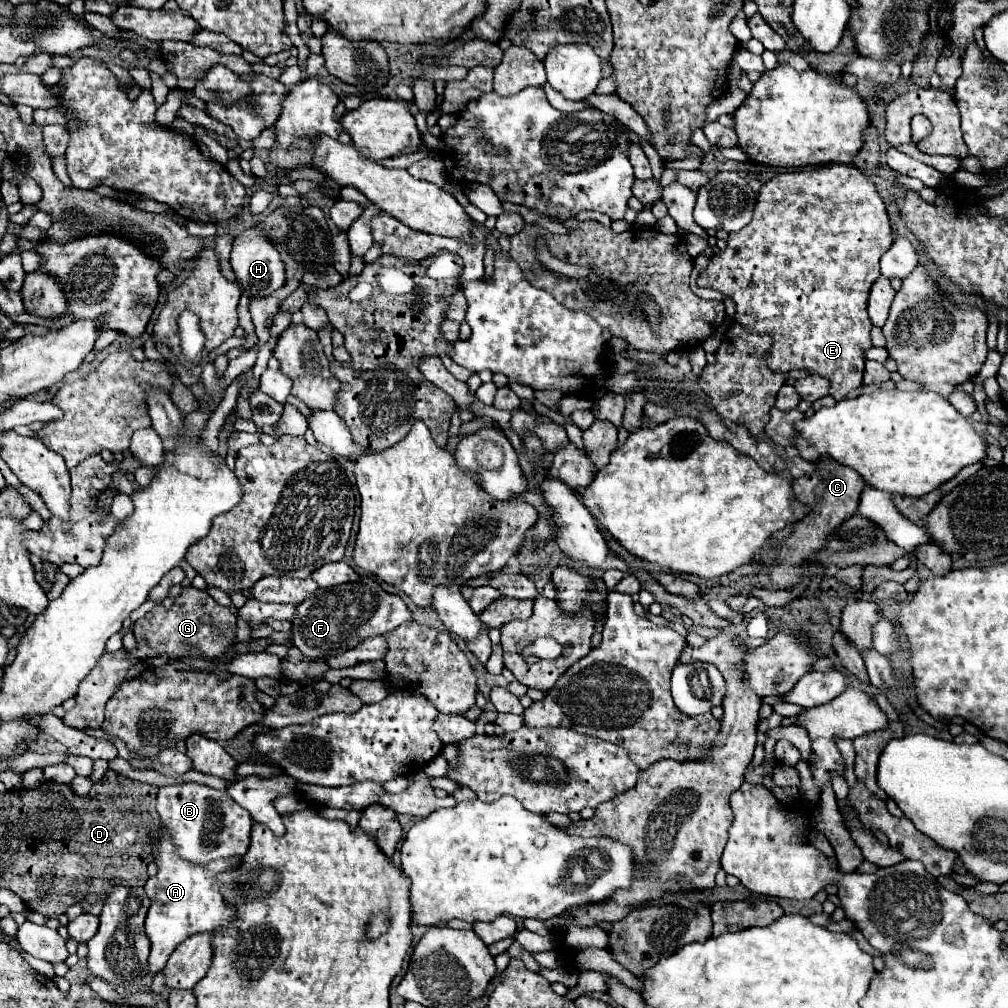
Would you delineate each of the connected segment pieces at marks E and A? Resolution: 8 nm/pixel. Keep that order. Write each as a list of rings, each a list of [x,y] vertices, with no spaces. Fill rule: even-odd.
[[[830,165],[830,167],[818,167],[812,171],[796,171],[796,173],[780,173],[774,179],[770,179],[768,183],[762,185],[760,189],[760,199],[754,207],[754,217],[752,221],[740,229],[738,233],[730,233],[728,235],[728,243],[726,249],[720,251],[718,255],[714,255],[708,263],[708,267],[700,273],[698,277],[698,287],[710,287],[710,289],[718,289],[724,295],[728,295],[734,303],[736,303],[736,319],[744,329],[752,331],[752,333],[768,333],[772,337],[772,347],[766,355],[768,367],[780,373],[790,373],[794,369],[804,369],[812,375],[820,375],[824,379],[830,381],[830,395],[840,401],[844,399],[844,395],[856,387],[862,385],[862,373],[864,373],[864,363],[866,363],[866,349],[872,347],[870,341],[870,329],[872,323],[868,319],[868,311],[866,311],[866,303],[868,303],[868,293],[870,287],[874,285],[874,281],[880,277],[880,267],[878,261],[880,257],[890,249],[892,245],[892,229],[890,229],[890,221],[888,221],[888,213],[886,213],[886,205],[882,201],[882,197],[878,195],[874,183],[862,175],[856,167],[850,165]]]
[[[160,829],[162,839],[156,841],[154,859],[158,863],[156,877],[148,879],[144,889],[150,897],[152,905],[146,915],[144,933],[150,939],[150,957],[148,957],[148,975],[156,975],[164,969],[170,953],[190,935],[196,933],[214,933],[220,931],[230,919],[236,917],[234,909],[230,909],[218,893],[218,875],[210,875],[202,865],[192,865],[182,861],[176,855],[168,829]]]

